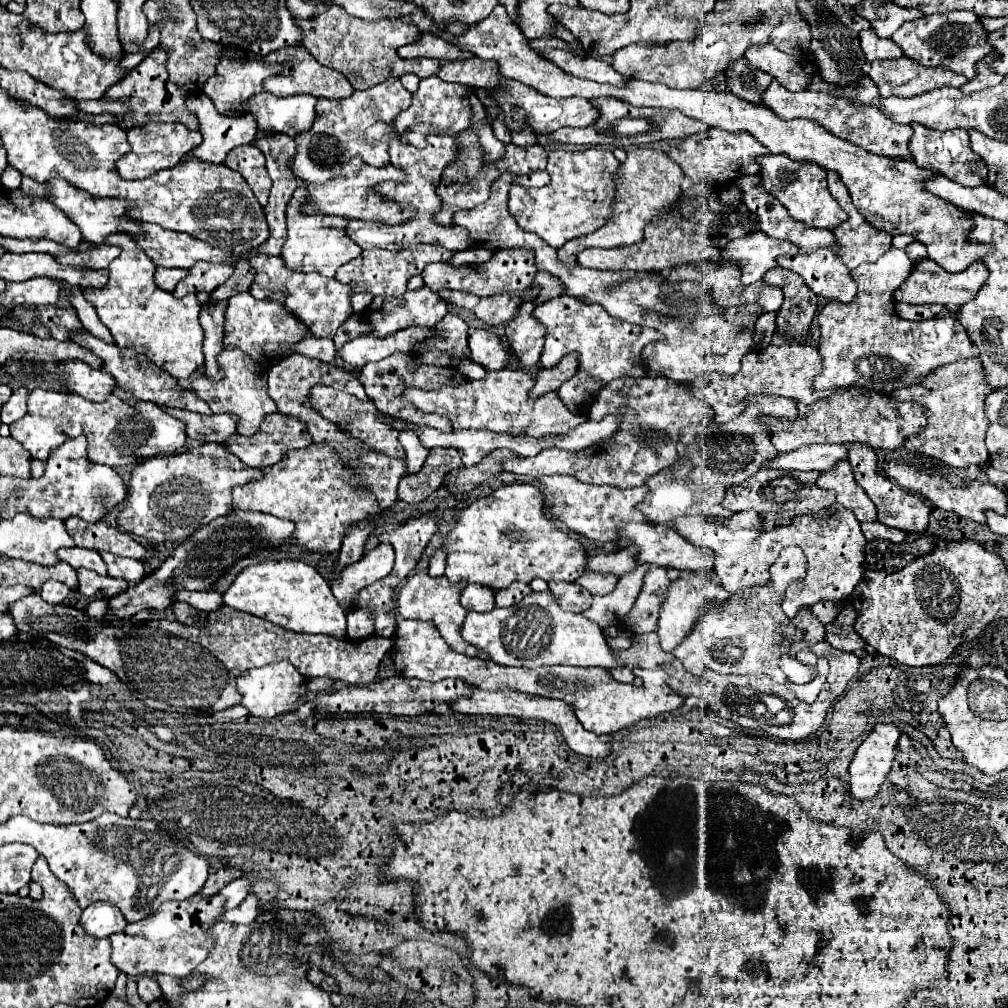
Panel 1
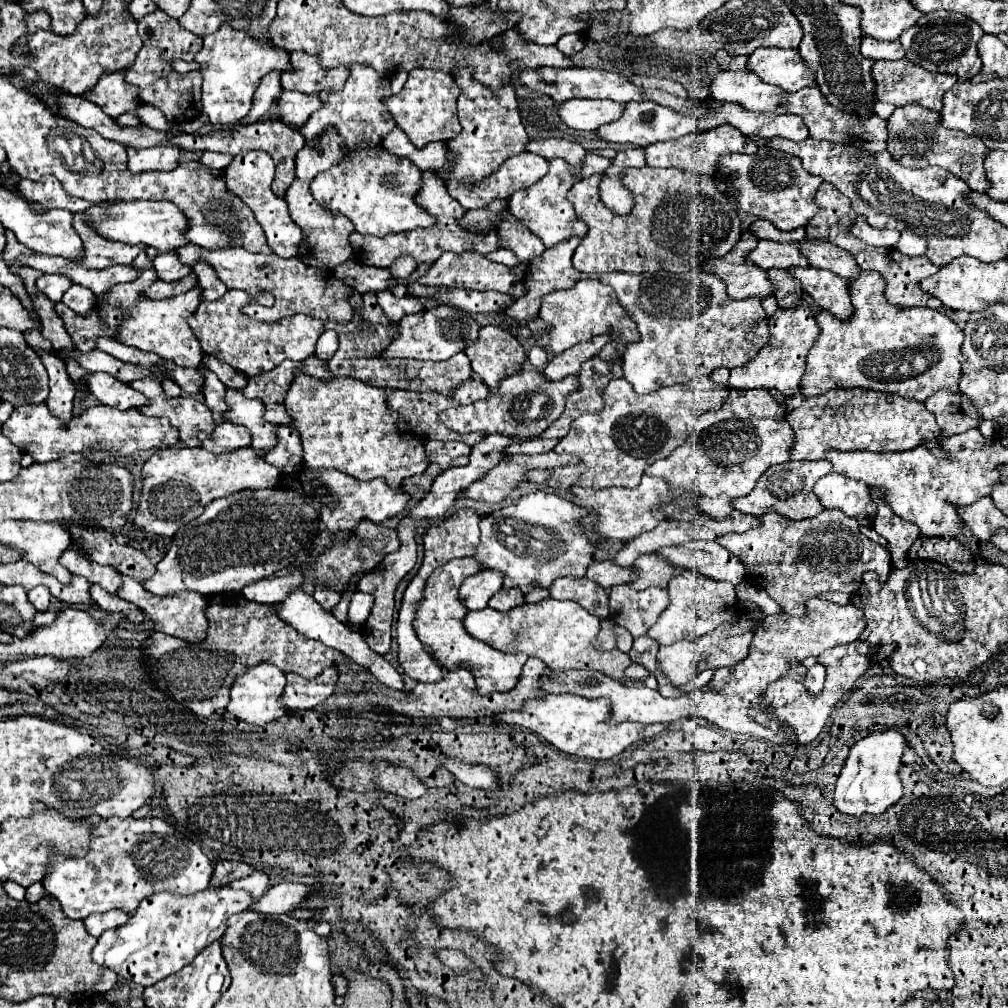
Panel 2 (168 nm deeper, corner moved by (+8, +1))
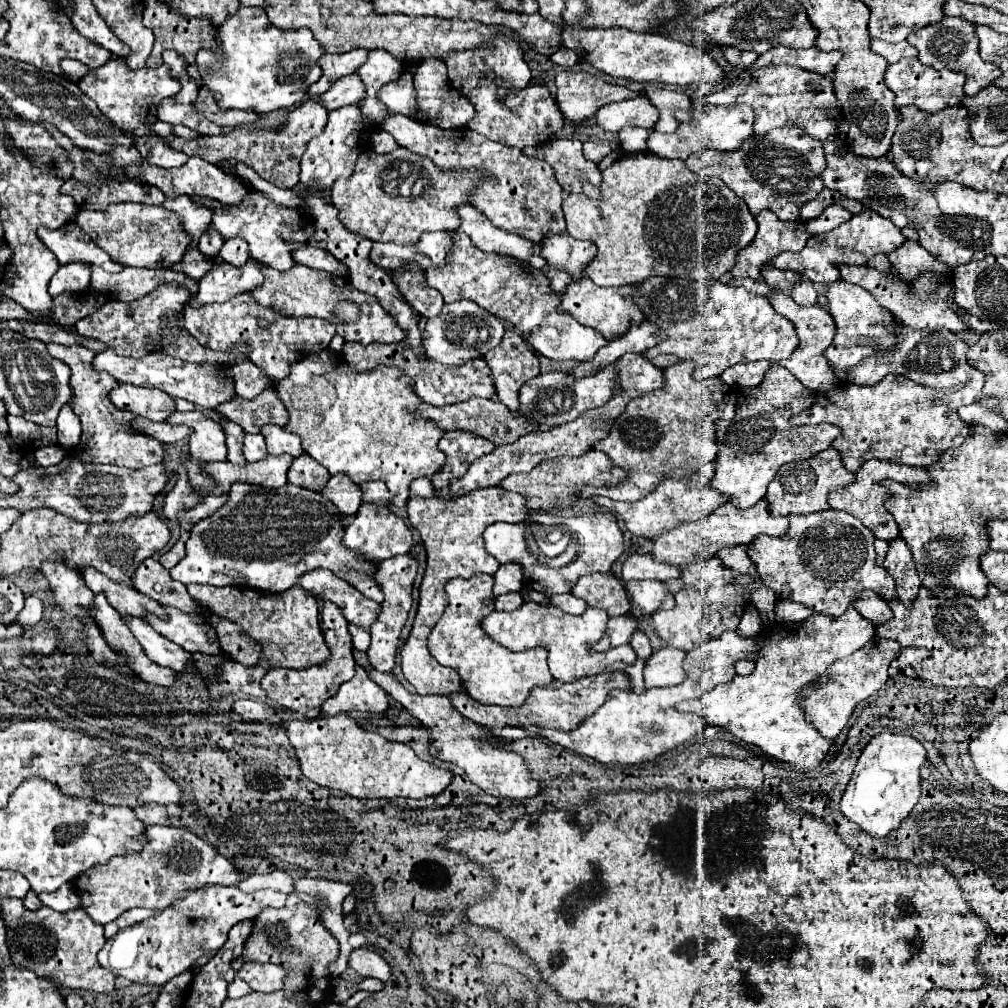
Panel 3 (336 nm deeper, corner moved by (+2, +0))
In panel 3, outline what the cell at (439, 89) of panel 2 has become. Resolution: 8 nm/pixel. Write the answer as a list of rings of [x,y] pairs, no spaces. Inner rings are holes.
[[[428,58],[426,62],[418,64],[418,72],[414,74],[414,90],[416,90],[416,112],[412,114],[412,118],[416,122],[432,124],[444,130],[458,130],[464,128],[476,114],[470,100],[450,84],[442,60]]]

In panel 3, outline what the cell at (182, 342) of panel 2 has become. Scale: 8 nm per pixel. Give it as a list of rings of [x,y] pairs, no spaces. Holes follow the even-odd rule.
[[[250,258],[244,266],[230,266],[228,262],[218,260],[210,272],[200,278],[198,294],[189,299],[188,306],[200,308],[208,302],[224,302],[226,298],[254,290],[260,284],[262,272],[254,258]]]

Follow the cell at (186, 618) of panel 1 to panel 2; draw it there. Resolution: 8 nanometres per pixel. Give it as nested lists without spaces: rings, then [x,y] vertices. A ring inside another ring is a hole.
[[[122,575],[122,579],[124,579],[124,585],[120,587],[118,597],[122,597],[128,603],[134,603],[144,613],[148,613],[148,617],[154,623],[154,631],[160,631],[160,633],[184,639],[188,643],[202,643],[206,639],[208,619],[206,619],[206,613],[204,613],[204,605],[206,605],[206,597],[204,595],[194,593],[194,591],[180,591],[180,593],[174,593],[174,595],[160,597],[160,595],[148,593],[140,583],[132,581],[130,577]]]

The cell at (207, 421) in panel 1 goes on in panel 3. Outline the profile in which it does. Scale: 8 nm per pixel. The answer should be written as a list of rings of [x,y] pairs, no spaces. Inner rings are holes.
[[[244,434],[244,446],[242,446],[242,454],[248,462],[256,462],[260,458],[266,456],[266,444],[264,444],[264,436],[262,434]]]

